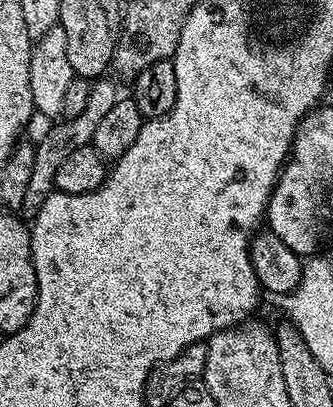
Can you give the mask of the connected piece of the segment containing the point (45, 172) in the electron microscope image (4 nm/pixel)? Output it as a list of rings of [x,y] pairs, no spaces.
[[[104,75],[98,79],[92,80],[91,81],[91,90],[89,91],[89,100],[87,102],[87,105],[85,106],[85,111],[81,111],[81,115],[77,115],[76,117],[69,117],[63,120],[60,120],[58,123],[60,125],[55,125],[52,127],[51,130],[48,131],[47,134],[44,135],[43,138],[40,139],[40,141],[37,141],[37,144],[35,145],[35,158],[33,159],[33,175],[32,177],[29,178],[29,187],[27,190],[25,190],[25,199],[23,200],[21,209],[24,214],[27,215],[33,215],[36,213],[37,210],[41,207],[41,203],[45,203],[45,199],[53,190],[55,189],[55,176],[57,175],[57,170],[61,168],[61,162],[64,161],[65,155],[69,155],[74,149],[77,147],[81,147],[82,145],[89,145],[94,142],[95,139],[95,132],[97,131],[97,127],[101,127],[101,119],[105,119],[105,115],[109,110],[113,107],[113,103],[117,103],[121,99],[121,93],[119,93],[119,89],[117,86],[114,85],[113,82],[110,81],[110,76]]]

